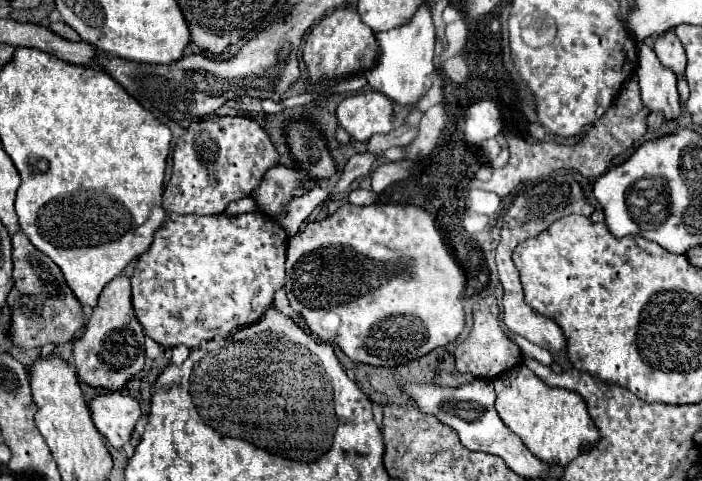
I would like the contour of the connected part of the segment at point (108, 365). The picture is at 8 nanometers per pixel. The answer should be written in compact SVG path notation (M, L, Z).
M118 276L102 292L102 302L94 308L86 332L74 342L76 374L94 388L122 390L126 380L144 368L144 330L132 308L132 286L128 276Z

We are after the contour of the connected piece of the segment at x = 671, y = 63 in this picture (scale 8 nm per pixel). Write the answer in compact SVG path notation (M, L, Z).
M672 30L658 36L658 40L654 44L654 52L656 52L658 60L662 62L662 66L670 68L676 76L680 76L684 72L686 52L684 52L684 46L680 44L678 36Z

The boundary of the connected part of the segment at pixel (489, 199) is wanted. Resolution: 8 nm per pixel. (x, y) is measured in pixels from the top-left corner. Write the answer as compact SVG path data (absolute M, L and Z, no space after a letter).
M472 190L470 198L468 198L468 206L470 206L470 210L474 210L478 214L492 216L500 208L500 198L496 194L490 194L490 192Z

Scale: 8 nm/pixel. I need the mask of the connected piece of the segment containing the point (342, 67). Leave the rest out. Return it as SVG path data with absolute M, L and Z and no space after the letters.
M336 10L324 16L316 26L312 26L302 50L302 58L310 70L308 82L318 82L324 76L346 76L352 72L362 72L374 66L376 56L378 48L374 42L374 32L352 10Z

